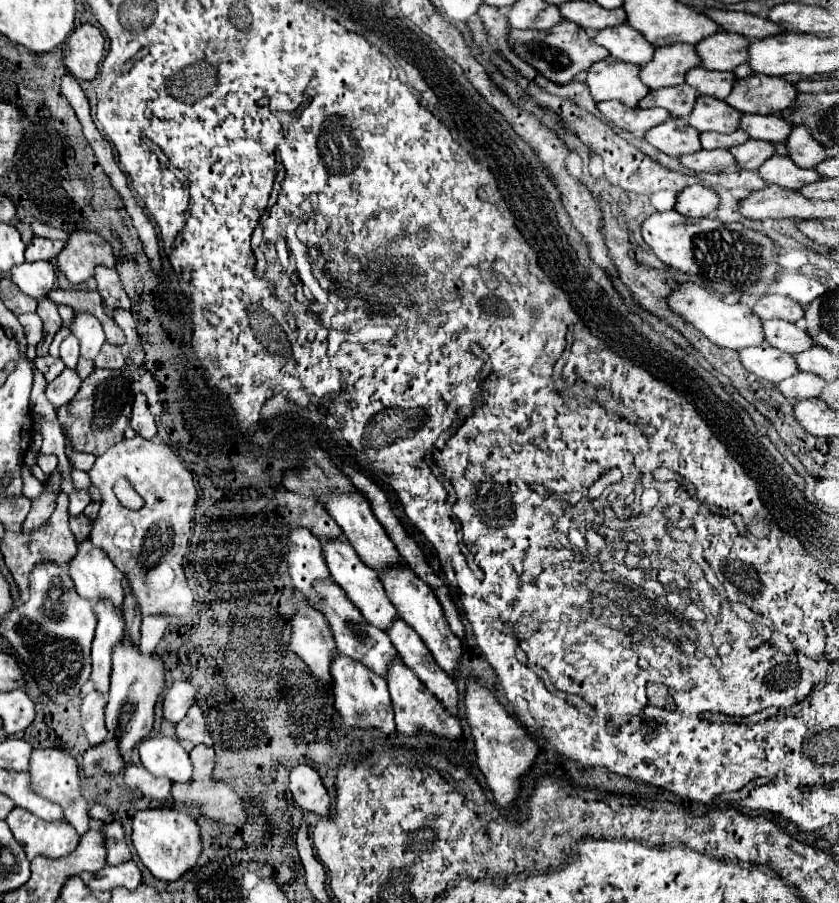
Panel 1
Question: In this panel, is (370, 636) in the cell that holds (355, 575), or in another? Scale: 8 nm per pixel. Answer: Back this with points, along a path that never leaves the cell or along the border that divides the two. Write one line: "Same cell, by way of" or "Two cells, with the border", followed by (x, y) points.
Two cells, with the border (331, 581), (340, 586), (350, 599), (350, 602), (360, 610), (362, 616), (372, 626), (377, 626), (380, 630), (387, 631)

